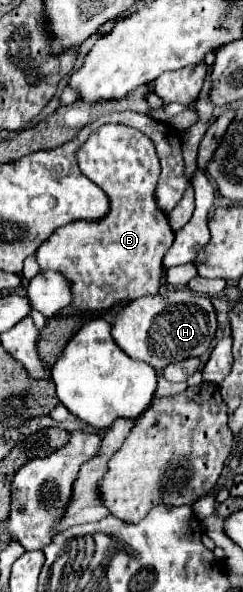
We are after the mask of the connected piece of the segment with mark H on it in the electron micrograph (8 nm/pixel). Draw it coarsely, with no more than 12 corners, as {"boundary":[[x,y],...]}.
{"boundary":[[190,291],[128,303],[112,339],[156,371],[210,353],[210,297]]}

